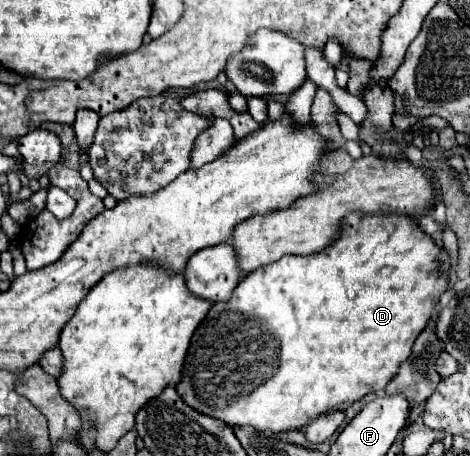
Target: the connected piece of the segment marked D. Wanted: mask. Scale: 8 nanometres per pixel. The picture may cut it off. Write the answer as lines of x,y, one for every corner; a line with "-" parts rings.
352,214
344,222
344,236
332,244
332,248
320,252
320,254
310,254
310,256
282,256
278,262
260,266
254,272
250,272
240,284
236,286
236,292
232,300
228,302
216,302
208,316
202,320
202,324
196,328
184,368
182,368
182,378
176,384
178,396
196,412
206,414
210,418
222,420
230,428
238,426
248,426
258,432
288,432
288,430
302,430
306,424
312,422
312,418
318,418
322,414
328,414
338,408
348,408
362,396
370,392
380,392
386,388
386,384
396,376
398,366
408,360
412,352
412,344
416,336
424,330
424,324
434,314
434,308
438,304
438,298
442,292
448,288
446,276
440,274
438,270
438,256
440,248
434,244
434,240
424,234
414,220
408,220
408,216
364,216
364,214

